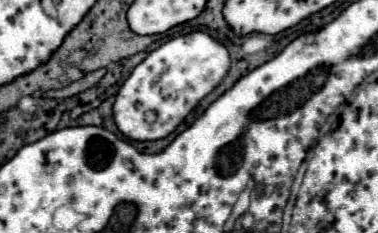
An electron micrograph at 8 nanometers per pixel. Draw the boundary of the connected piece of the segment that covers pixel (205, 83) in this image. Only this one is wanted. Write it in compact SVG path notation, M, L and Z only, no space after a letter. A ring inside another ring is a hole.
M192 32L172 38L152 50L128 76L114 100L114 122L130 140L160 140L176 130L188 112L212 92L230 68L228 50L206 32ZM146 112L156 112L156 120L148 122Z

